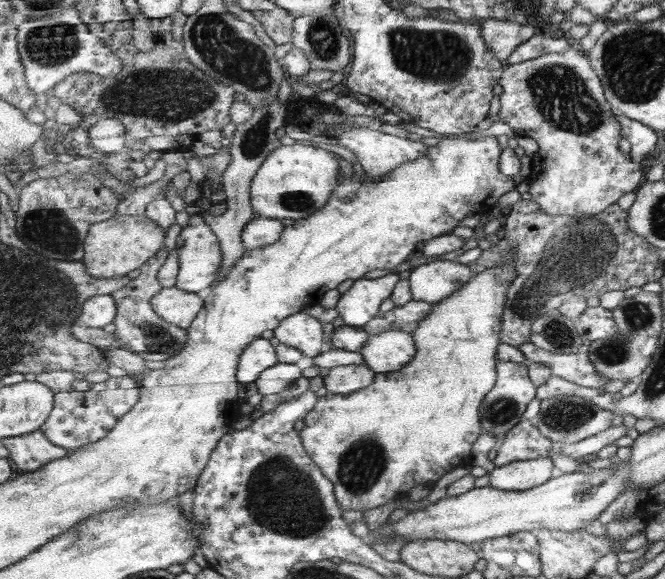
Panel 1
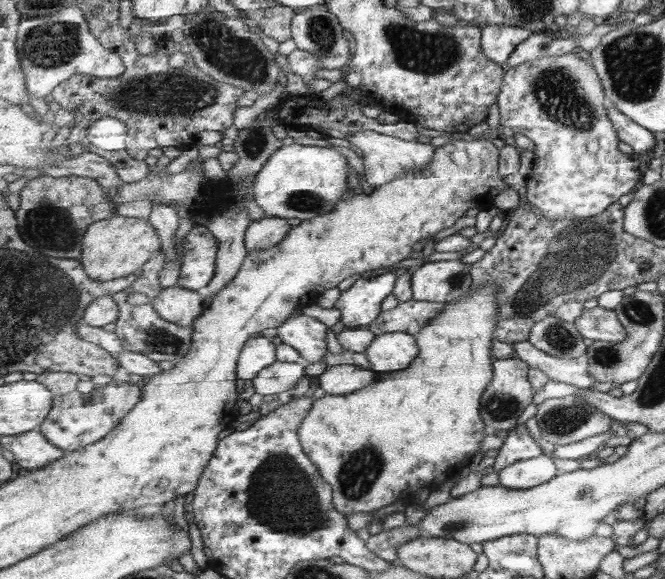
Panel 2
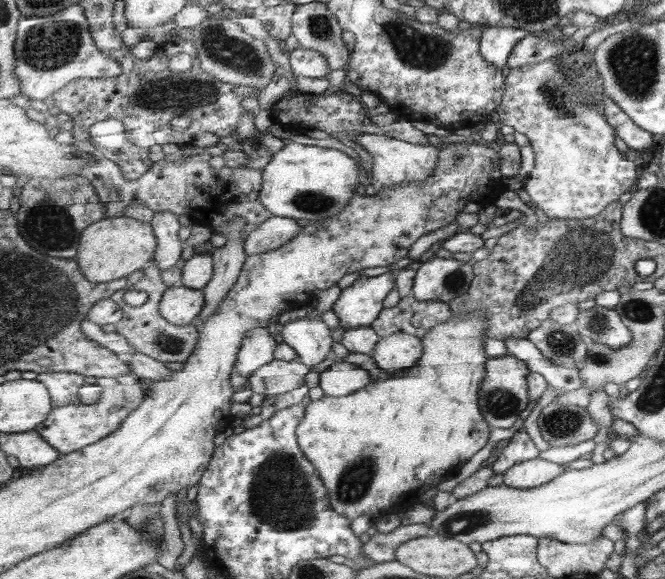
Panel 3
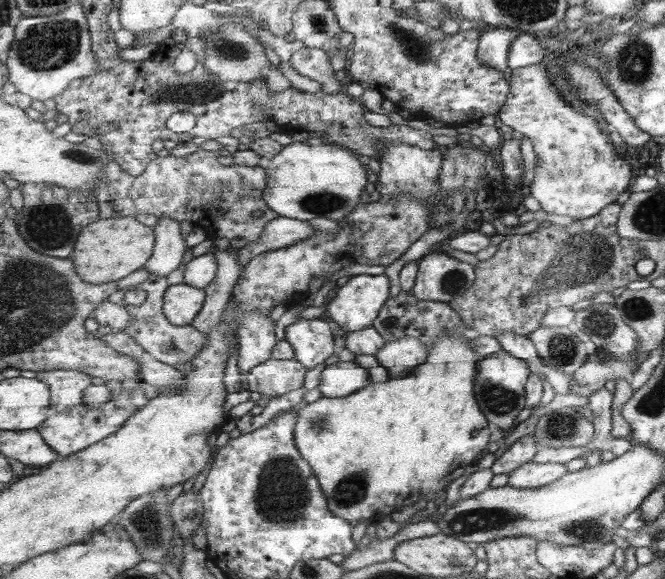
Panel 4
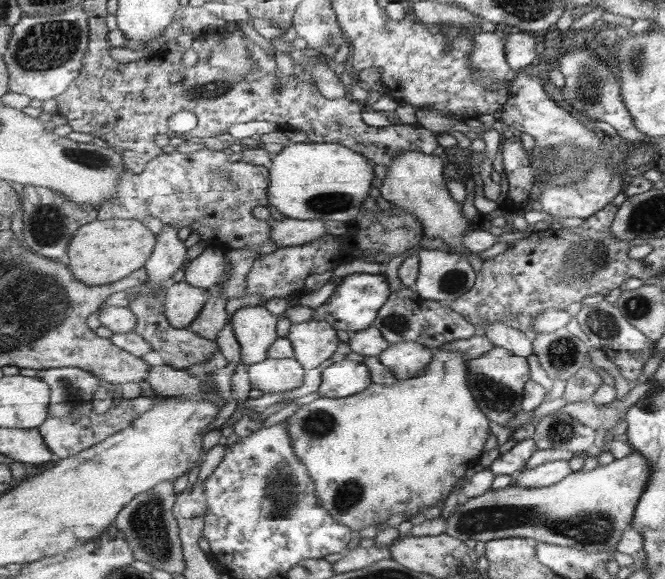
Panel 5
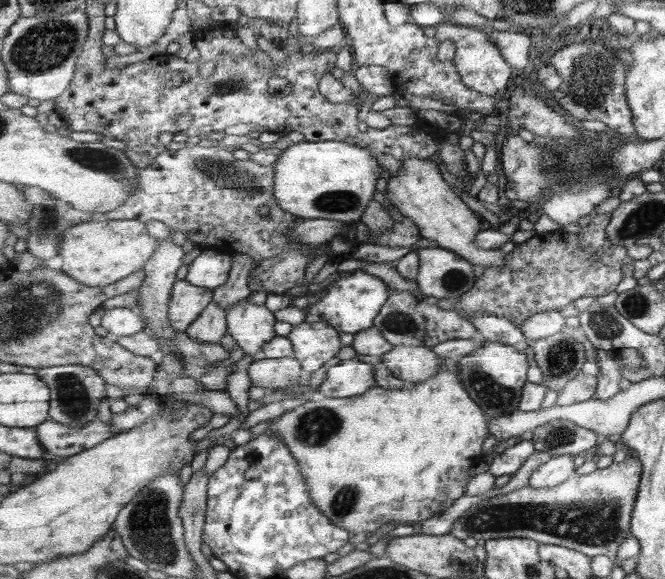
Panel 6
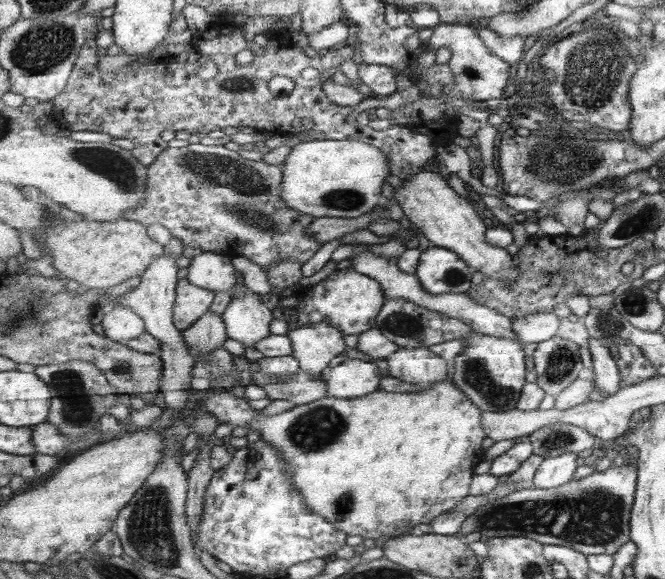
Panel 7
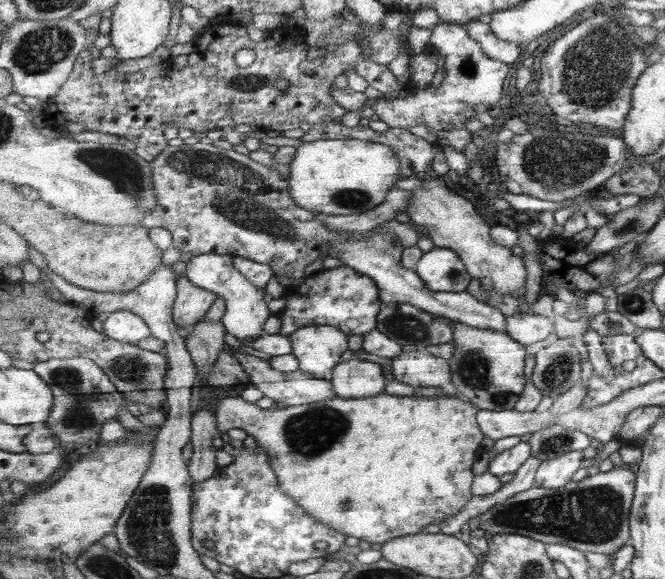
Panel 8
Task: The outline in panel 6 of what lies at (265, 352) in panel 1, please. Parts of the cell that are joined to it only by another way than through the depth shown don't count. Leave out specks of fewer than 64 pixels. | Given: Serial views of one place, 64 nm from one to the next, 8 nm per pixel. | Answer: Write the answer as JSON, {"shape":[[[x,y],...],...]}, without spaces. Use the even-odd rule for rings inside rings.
{"shape":[[[243,300],[228,309],[228,333],[244,355],[251,356],[254,362],[266,358],[265,344],[278,336],[275,324],[275,314],[264,305]]]}

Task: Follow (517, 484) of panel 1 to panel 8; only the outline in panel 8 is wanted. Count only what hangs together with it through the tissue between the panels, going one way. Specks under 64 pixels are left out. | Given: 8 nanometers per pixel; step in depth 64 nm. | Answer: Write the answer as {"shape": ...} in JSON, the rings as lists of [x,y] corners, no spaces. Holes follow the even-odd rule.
{"shape":[[[573,450],[563,456],[542,461],[536,474],[535,487],[563,488],[573,480],[573,474],[583,464],[583,450]]]}

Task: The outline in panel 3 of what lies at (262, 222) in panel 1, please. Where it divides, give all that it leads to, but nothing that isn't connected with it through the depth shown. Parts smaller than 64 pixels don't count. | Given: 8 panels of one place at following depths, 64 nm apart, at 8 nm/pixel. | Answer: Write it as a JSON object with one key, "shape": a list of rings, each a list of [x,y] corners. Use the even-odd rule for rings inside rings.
{"shape":[[[273,215],[262,225],[259,225],[259,229],[255,229],[251,236],[247,237],[245,241],[247,256],[279,249],[287,242],[293,241],[301,229],[303,226],[299,226],[294,218]]]}

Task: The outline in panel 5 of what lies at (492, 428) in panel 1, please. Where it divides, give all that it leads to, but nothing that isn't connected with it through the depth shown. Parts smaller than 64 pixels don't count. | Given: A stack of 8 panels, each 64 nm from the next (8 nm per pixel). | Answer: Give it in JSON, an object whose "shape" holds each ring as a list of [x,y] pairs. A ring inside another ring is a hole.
{"shape":[[[497,347],[488,354],[471,359],[468,363],[471,390],[482,412],[491,420],[507,427],[512,419],[523,412],[522,404],[525,397],[526,384],[531,380],[531,368],[527,358],[512,354],[509,350]]]}

